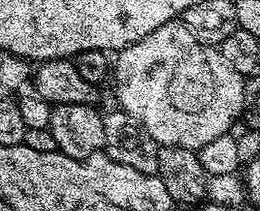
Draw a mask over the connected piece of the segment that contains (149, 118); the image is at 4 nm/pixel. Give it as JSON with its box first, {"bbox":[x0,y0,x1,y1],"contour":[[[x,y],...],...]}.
{"bbox":[113,20,244,152],"contour":[[[182,20],[161,24],[161,28],[149,32],[145,40],[137,40],[137,44],[129,44],[118,51],[113,58],[113,82],[114,78],[118,109],[138,120],[141,128],[160,147],[176,146],[198,152],[217,136],[232,133],[231,125],[243,116],[244,75],[235,71],[216,47],[197,40]]]}

